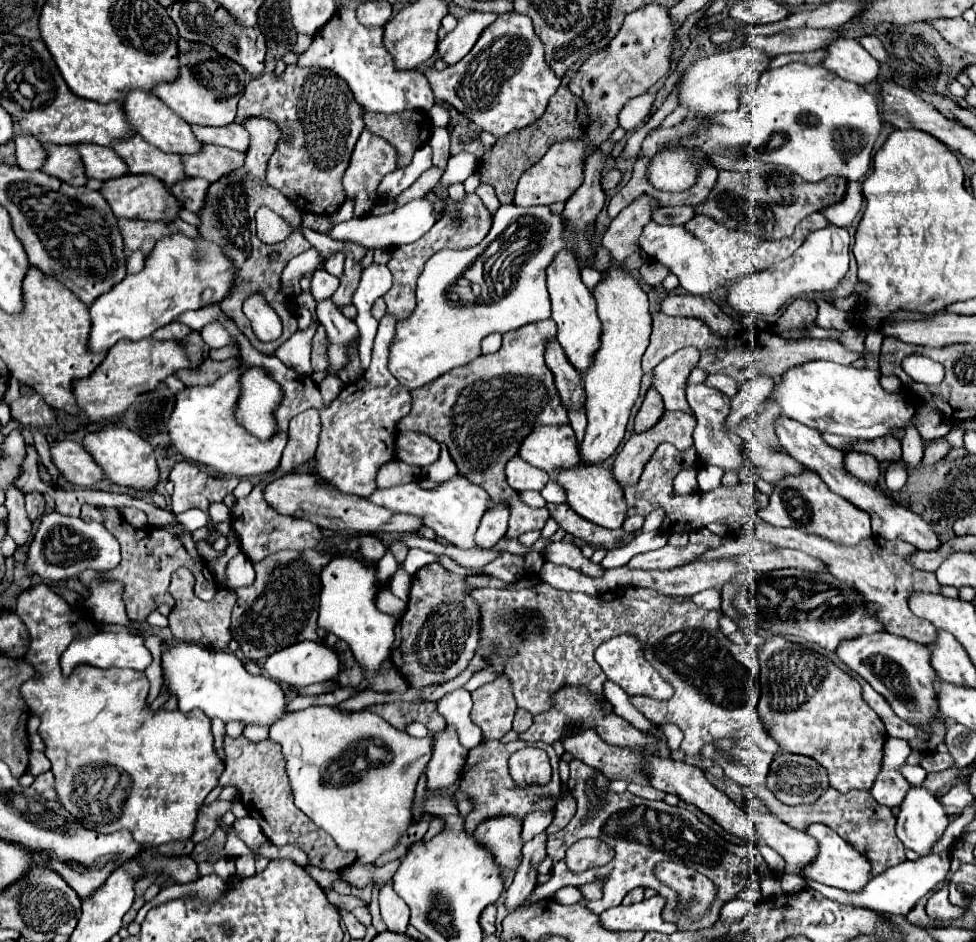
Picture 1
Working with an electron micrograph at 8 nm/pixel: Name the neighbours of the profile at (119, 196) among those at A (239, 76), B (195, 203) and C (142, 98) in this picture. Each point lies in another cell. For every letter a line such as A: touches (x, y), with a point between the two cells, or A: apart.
A: apart
B: touches (174, 196)
C: apart

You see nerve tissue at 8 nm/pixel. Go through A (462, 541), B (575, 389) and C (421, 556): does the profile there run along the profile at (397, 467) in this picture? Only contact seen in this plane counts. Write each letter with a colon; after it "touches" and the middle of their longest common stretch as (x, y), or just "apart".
A: touches (399, 484)
B: apart
C: apart

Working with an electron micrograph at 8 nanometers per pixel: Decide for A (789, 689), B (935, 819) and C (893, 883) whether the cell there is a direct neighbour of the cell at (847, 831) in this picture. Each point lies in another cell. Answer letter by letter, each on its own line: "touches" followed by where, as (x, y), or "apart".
A: touches (849, 790)
B: touches (897, 835)
C: touches (888, 868)

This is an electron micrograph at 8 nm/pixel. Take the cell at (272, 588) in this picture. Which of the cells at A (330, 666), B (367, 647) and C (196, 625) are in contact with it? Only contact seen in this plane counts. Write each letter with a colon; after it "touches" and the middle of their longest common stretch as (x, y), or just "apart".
A: touches (289, 645)
B: touches (320, 590)
C: touches (231, 615)

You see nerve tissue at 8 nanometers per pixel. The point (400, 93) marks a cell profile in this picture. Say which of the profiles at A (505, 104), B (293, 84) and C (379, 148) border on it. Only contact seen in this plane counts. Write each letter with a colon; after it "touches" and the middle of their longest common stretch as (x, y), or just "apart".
A: touches (430, 86)
B: touches (339, 78)
C: apart

